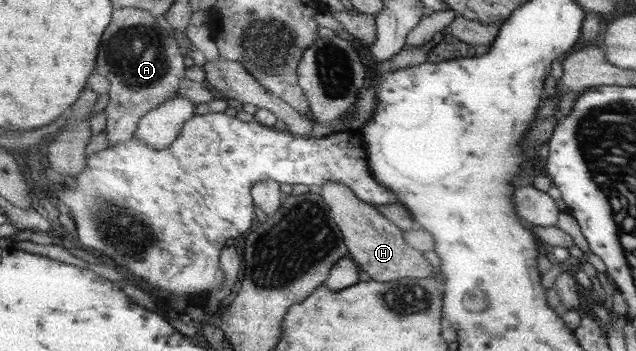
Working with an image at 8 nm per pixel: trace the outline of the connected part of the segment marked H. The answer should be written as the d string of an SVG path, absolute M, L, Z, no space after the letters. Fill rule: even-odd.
M327 183L318 188L318 191L330 206L331 214L342 230L350 258L360 266L361 271L370 276L371 280L387 283L406 277L427 278L435 274L436 268L427 263L422 253L405 243L404 231L391 224L373 205L359 200L346 184Z

